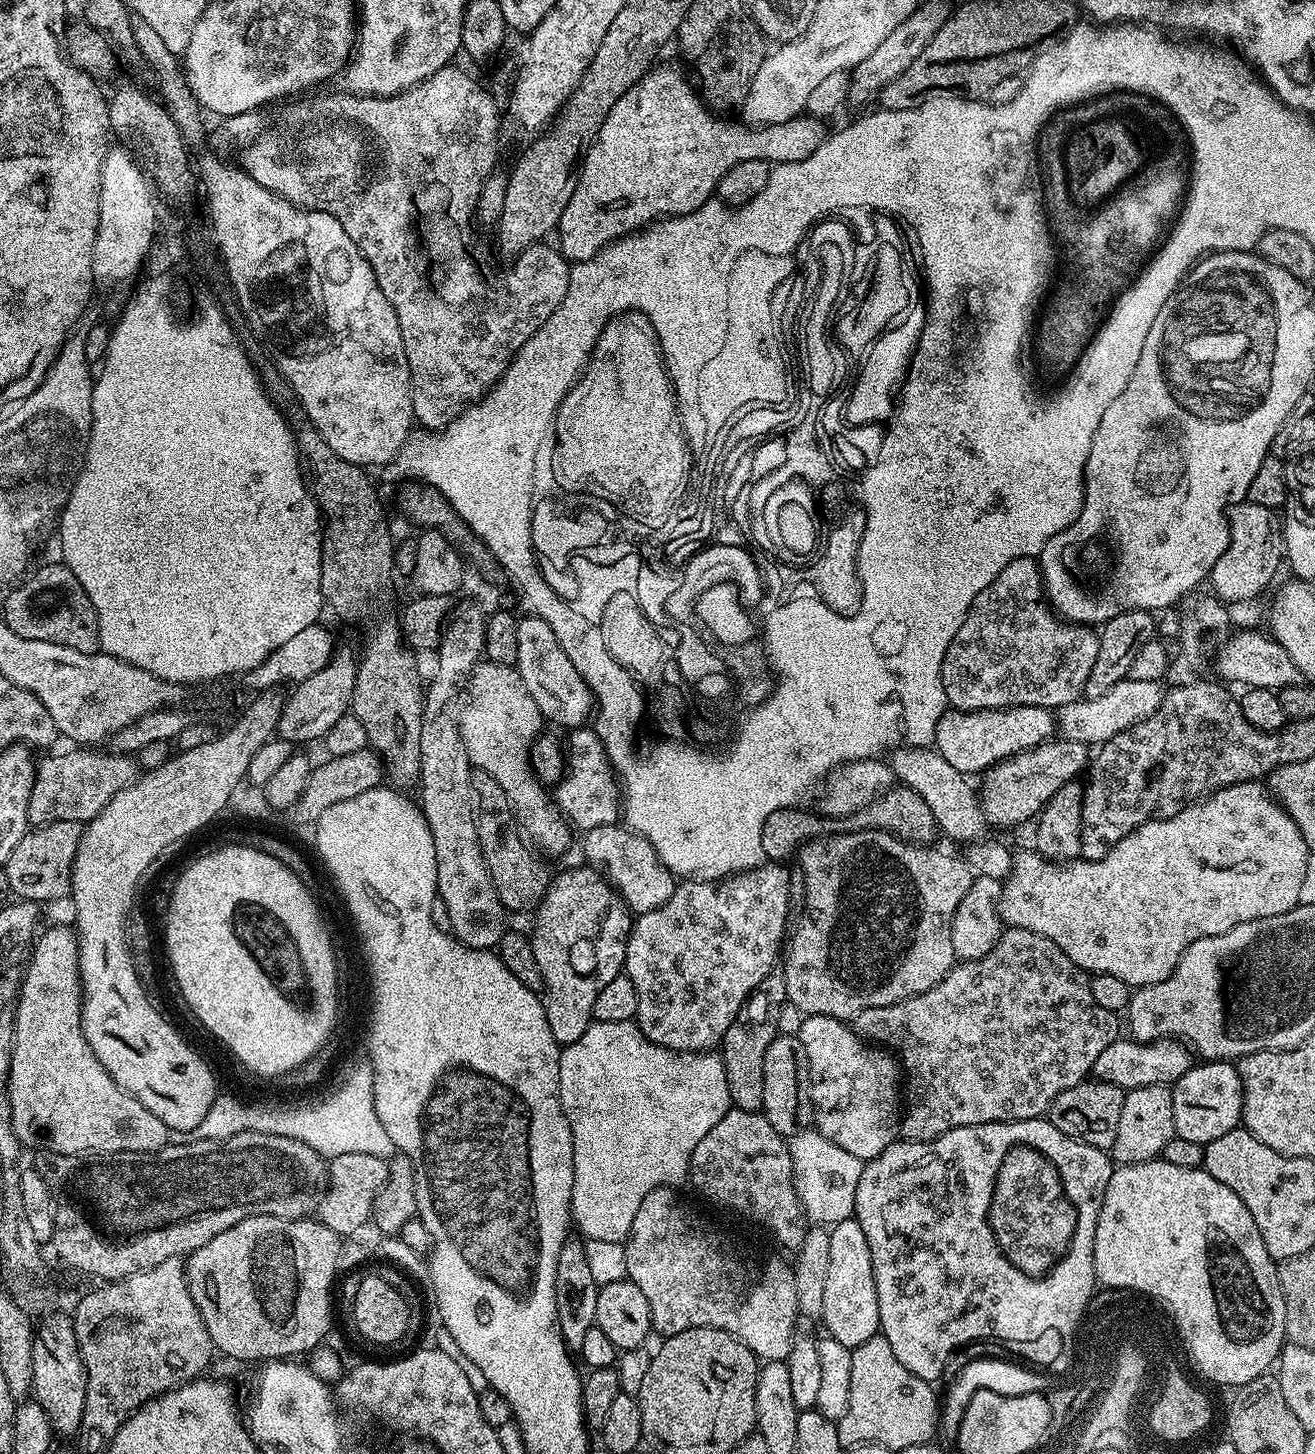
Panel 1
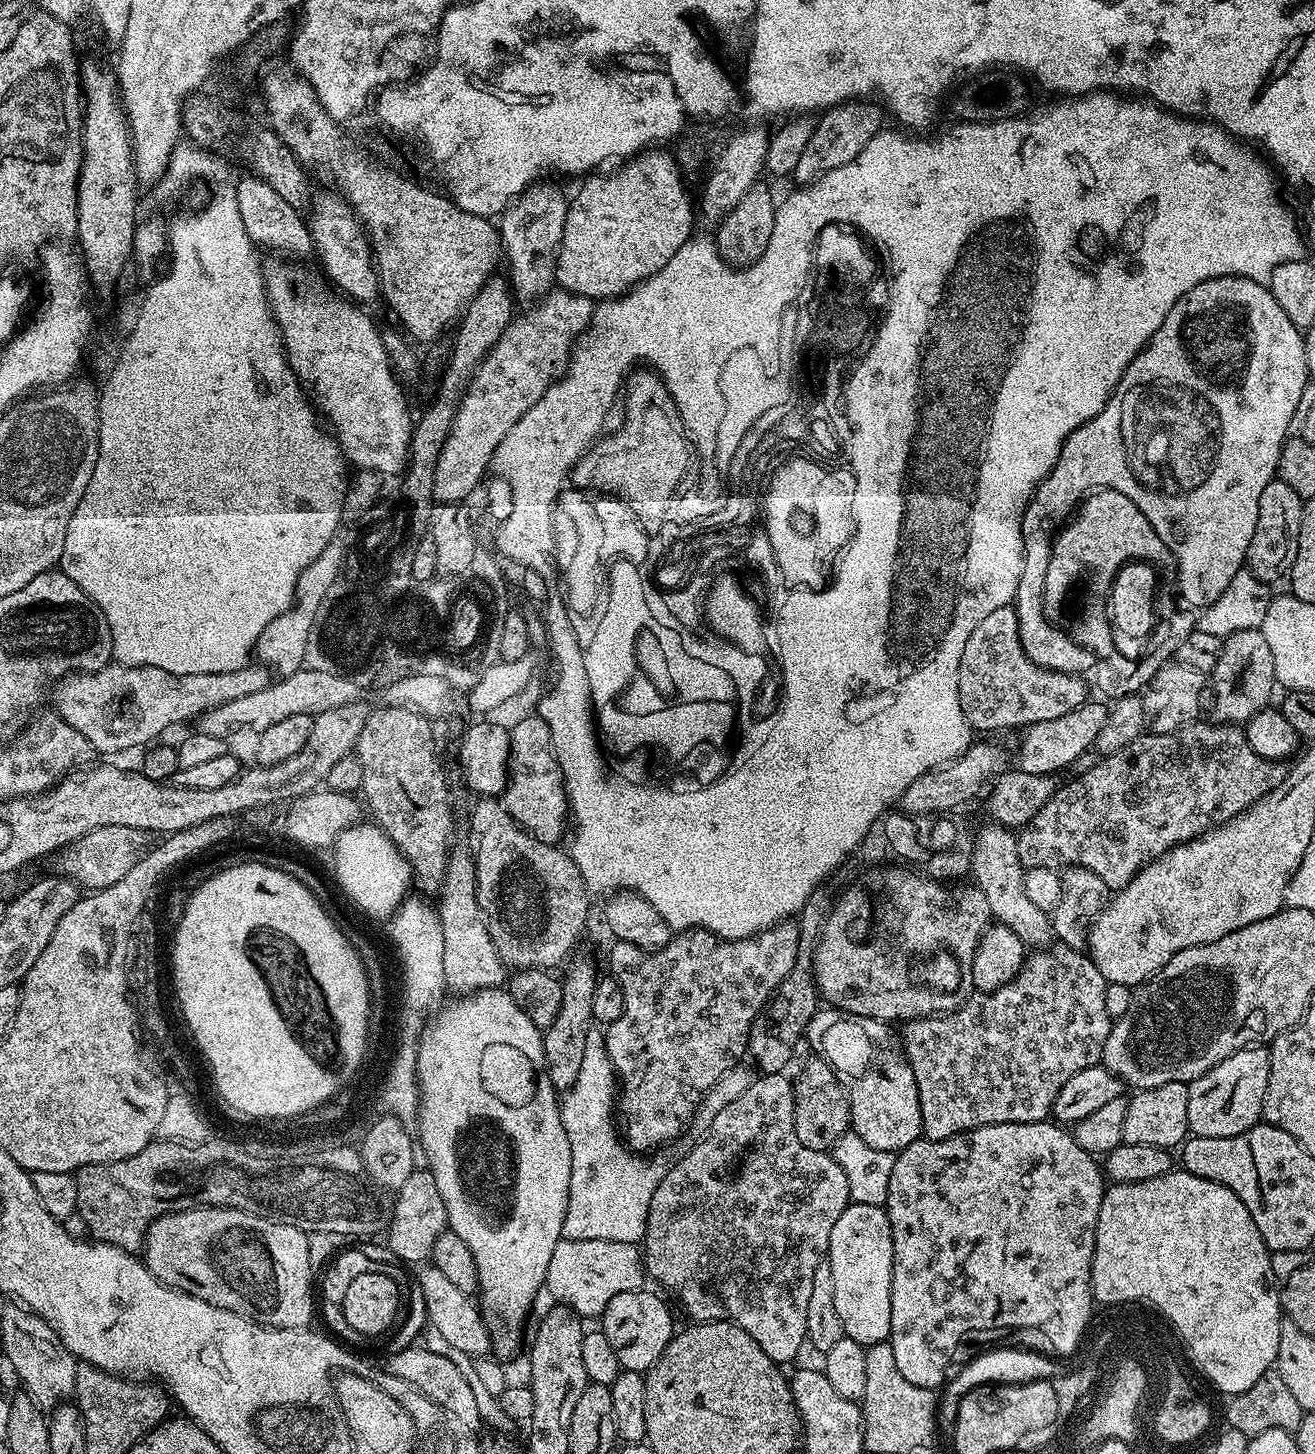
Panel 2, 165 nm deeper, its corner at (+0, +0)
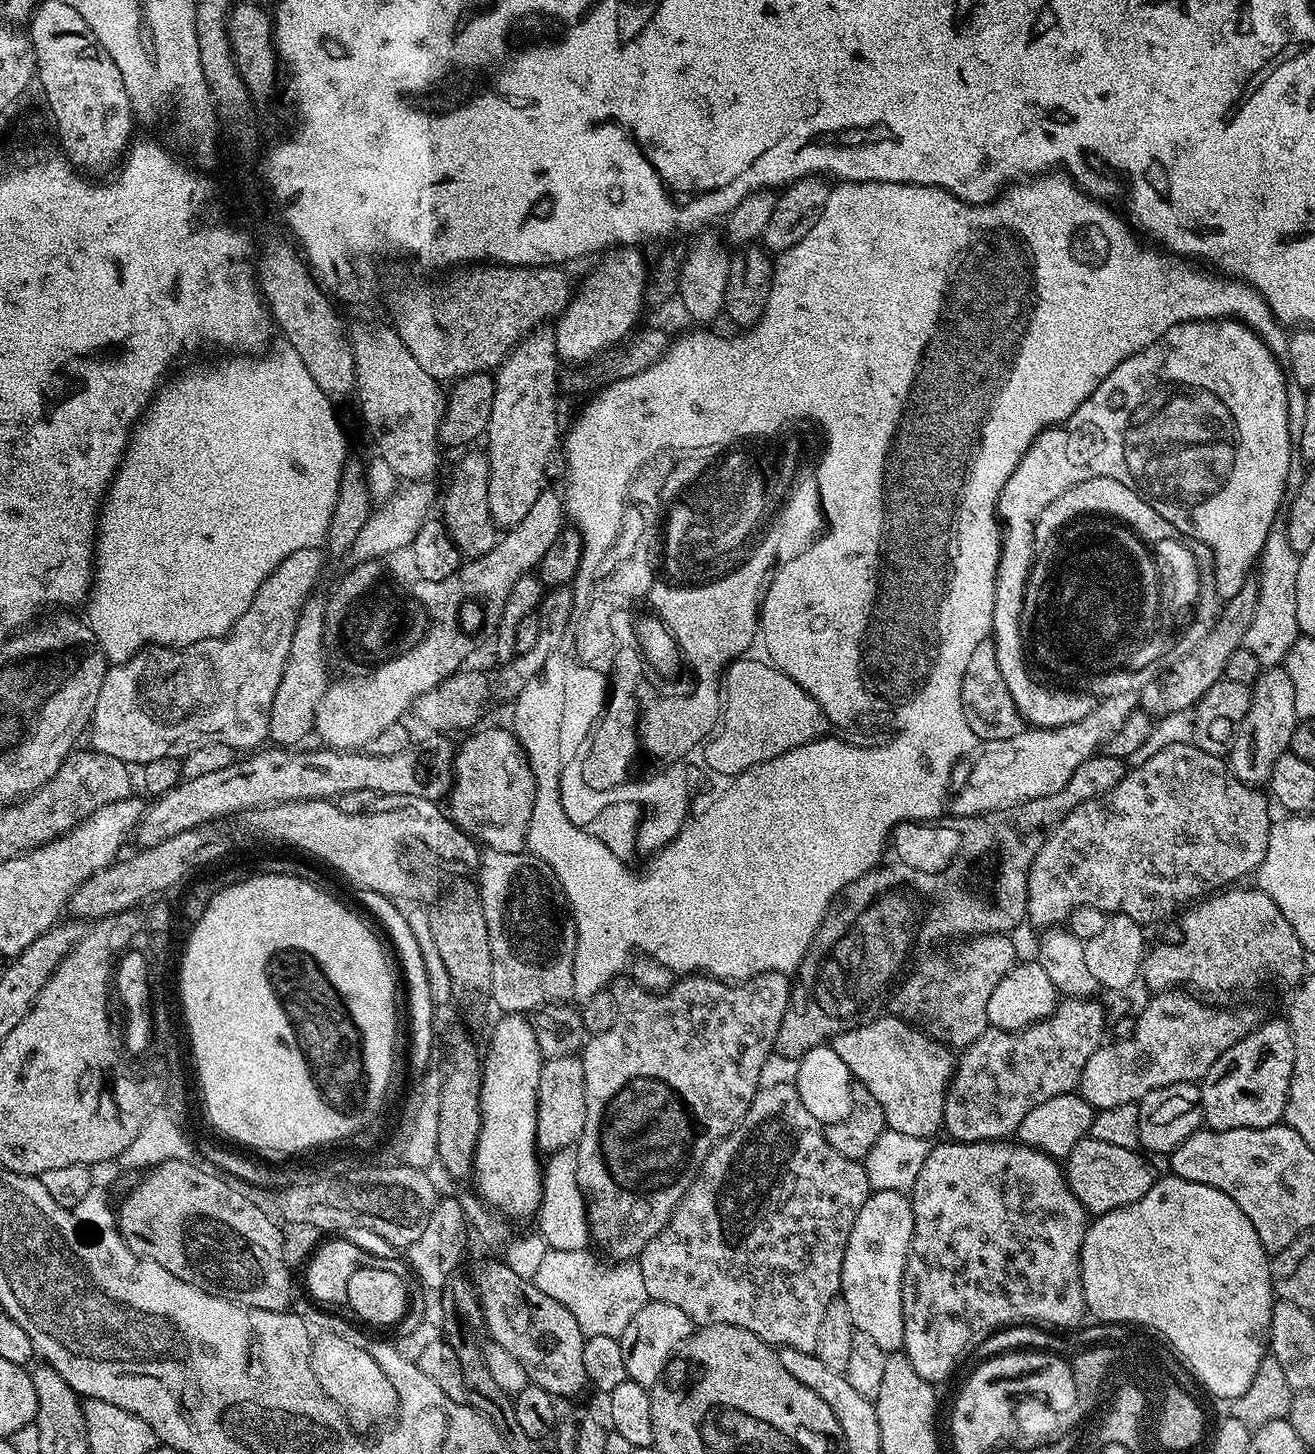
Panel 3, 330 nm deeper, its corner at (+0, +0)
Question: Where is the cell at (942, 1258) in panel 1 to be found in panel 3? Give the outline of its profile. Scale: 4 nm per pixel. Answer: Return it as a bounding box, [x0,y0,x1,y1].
[902,1139,1090,1386]

